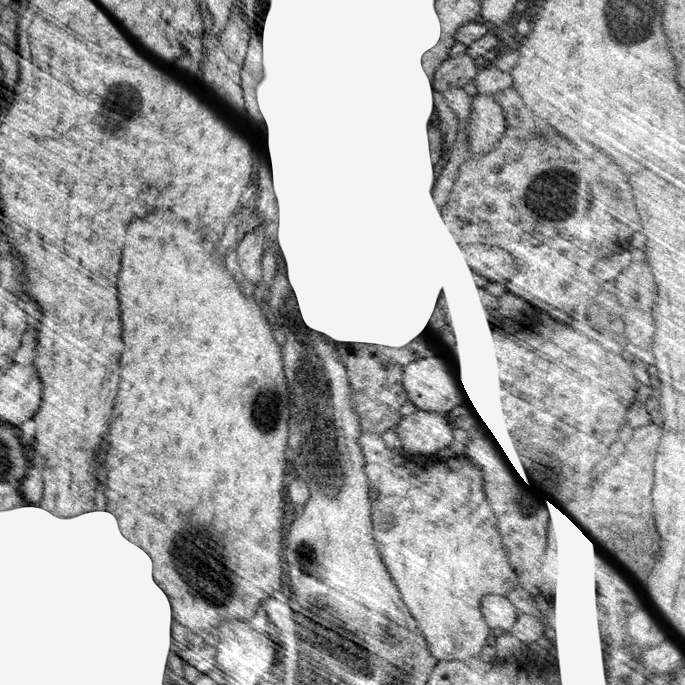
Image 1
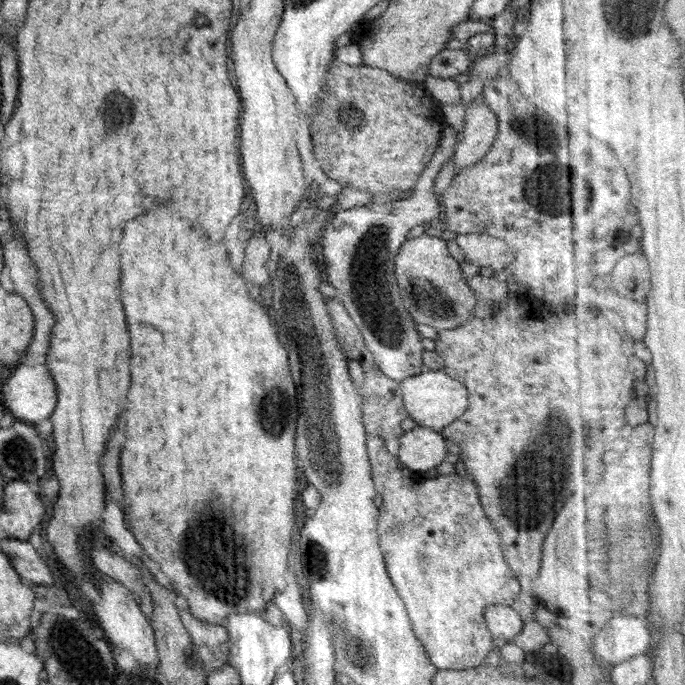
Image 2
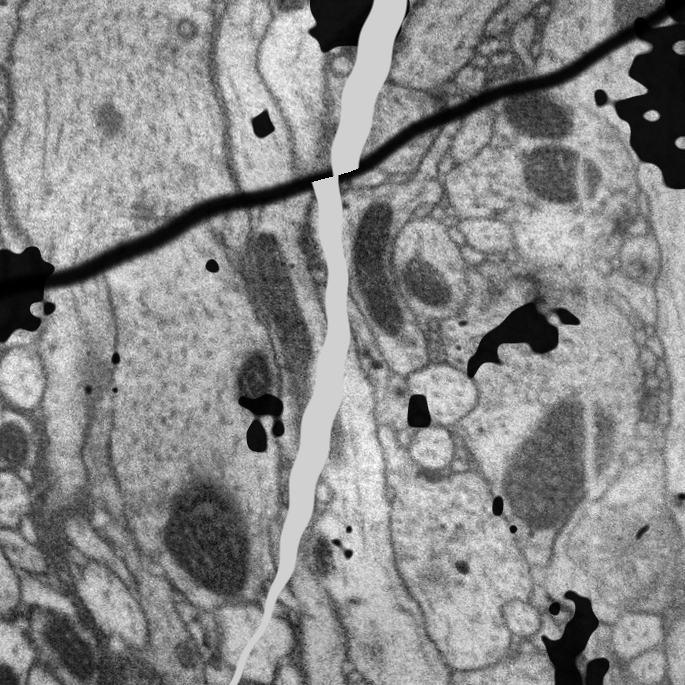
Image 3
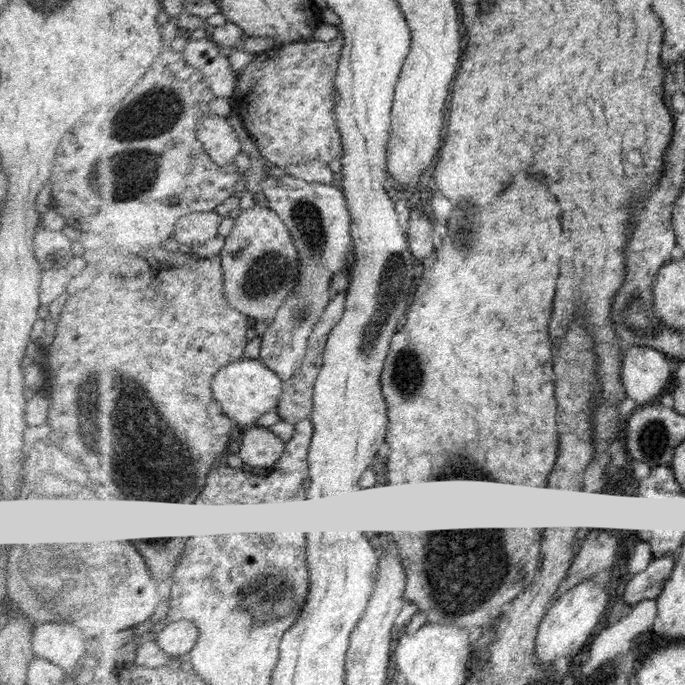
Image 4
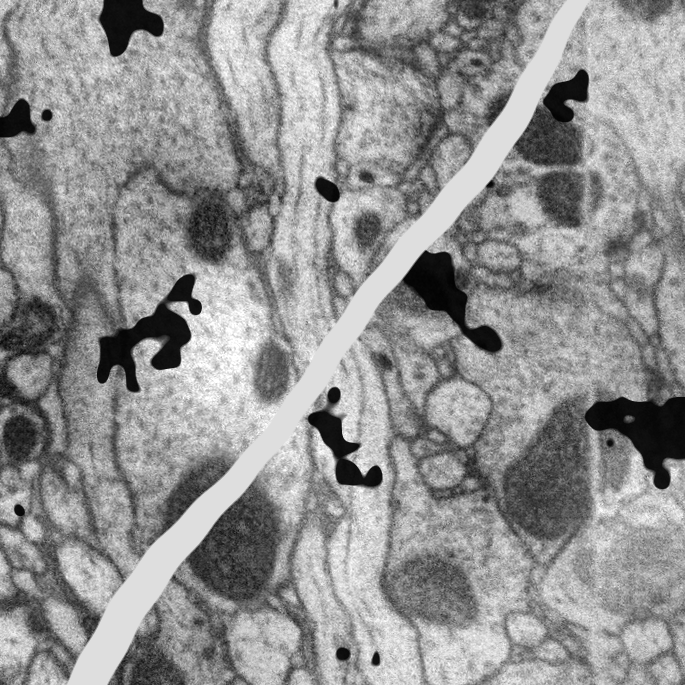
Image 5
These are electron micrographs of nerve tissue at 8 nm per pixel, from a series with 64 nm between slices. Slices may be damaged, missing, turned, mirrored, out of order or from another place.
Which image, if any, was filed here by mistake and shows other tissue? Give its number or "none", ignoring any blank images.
none

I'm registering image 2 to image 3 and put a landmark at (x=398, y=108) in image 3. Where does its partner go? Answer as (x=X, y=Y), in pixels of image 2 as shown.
(x=378, y=89)

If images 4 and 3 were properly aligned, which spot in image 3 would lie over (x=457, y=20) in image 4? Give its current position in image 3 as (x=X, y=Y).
(x=213, y=41)

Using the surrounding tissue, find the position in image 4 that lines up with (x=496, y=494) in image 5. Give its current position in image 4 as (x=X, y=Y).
(x=206, y=470)

